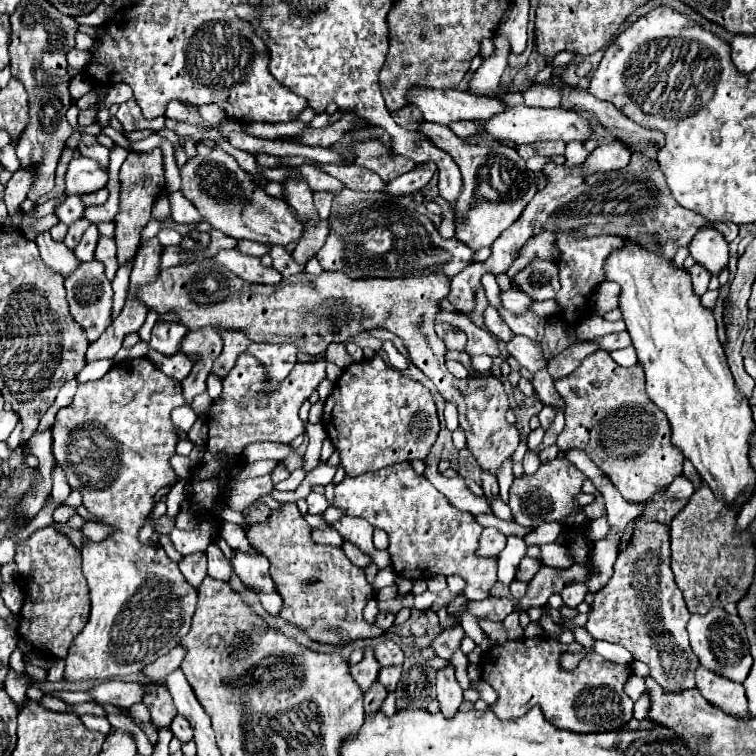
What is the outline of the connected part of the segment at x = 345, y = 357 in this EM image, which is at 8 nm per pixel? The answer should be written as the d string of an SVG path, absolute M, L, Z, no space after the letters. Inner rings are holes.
M343 343L330 344L325 355L328 361L335 363L342 370L354 362L350 355L347 354L345 345Z

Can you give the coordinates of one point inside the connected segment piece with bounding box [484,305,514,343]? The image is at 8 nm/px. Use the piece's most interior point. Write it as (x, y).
(493, 322)

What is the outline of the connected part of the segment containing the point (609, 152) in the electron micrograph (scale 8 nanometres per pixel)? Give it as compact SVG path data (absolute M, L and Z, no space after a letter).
M614 141L610 145L600 145L596 147L590 157L584 161L584 171L586 173L596 173L596 171L612 171L620 169L630 161L630 149L622 141Z

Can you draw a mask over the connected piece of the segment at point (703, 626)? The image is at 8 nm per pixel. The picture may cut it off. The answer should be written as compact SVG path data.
M712 609L704 617L690 617L688 623L690 645L694 655L700 659L700 665L720 677L726 677L736 683L744 683L752 667L752 655L748 649L748 637L744 637L744 625L740 625L740 617L728 615L724 609Z

